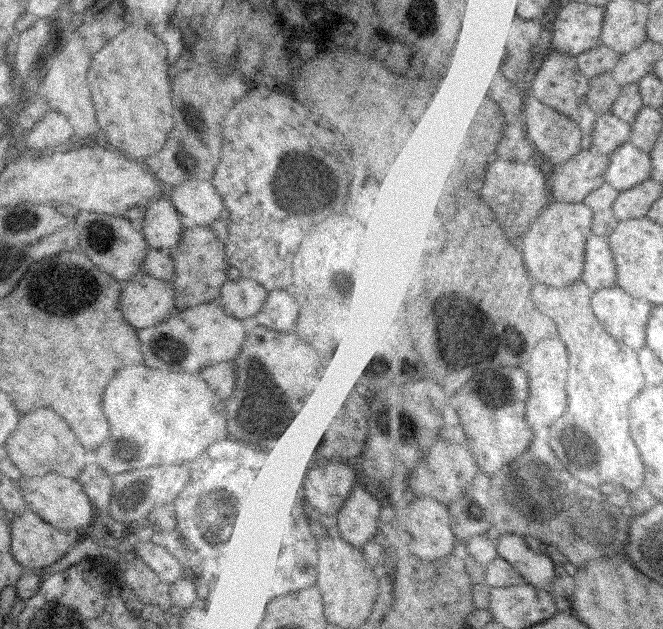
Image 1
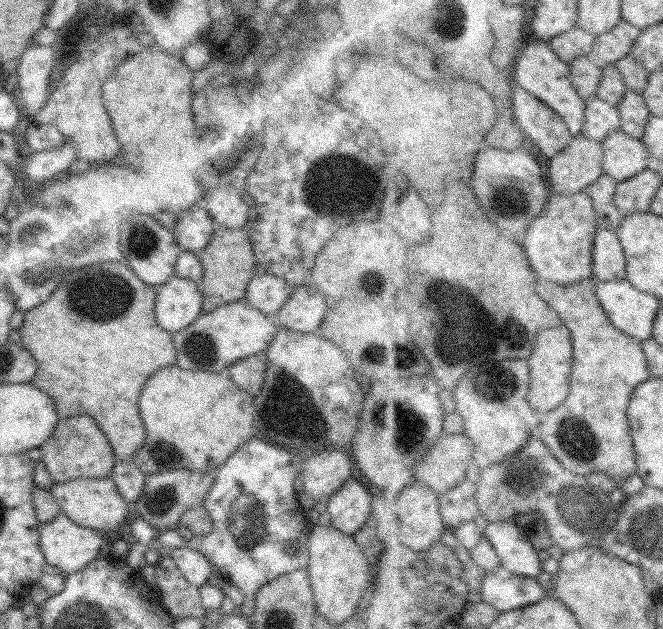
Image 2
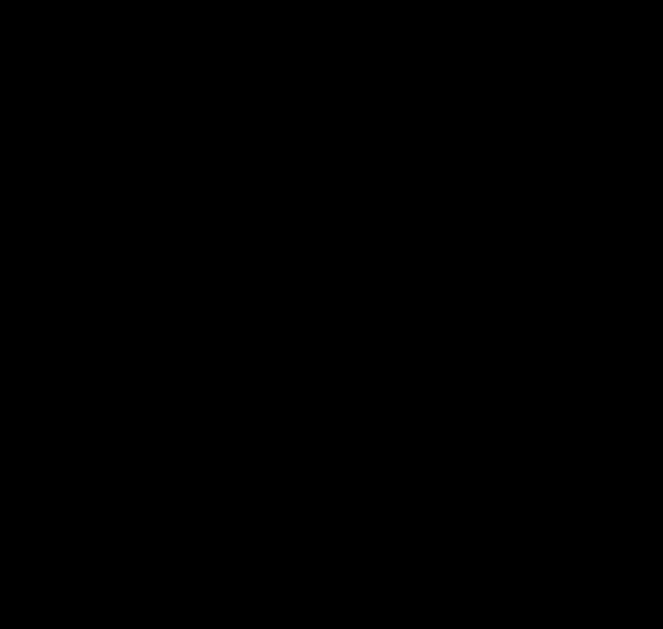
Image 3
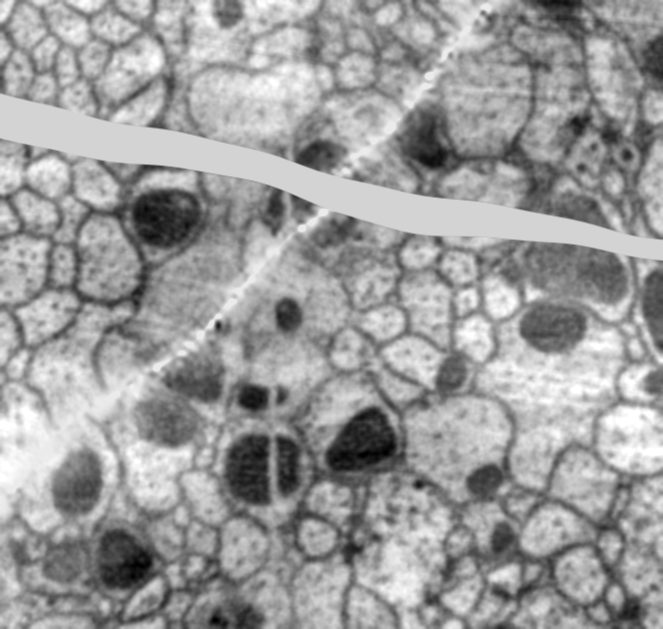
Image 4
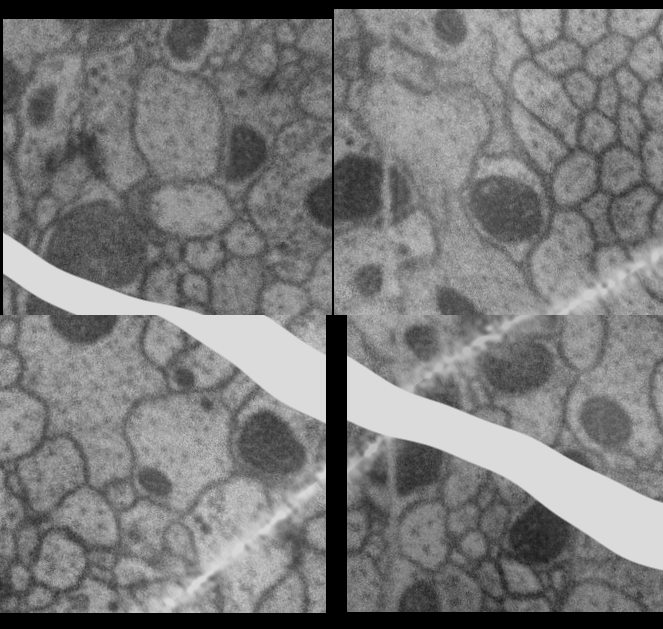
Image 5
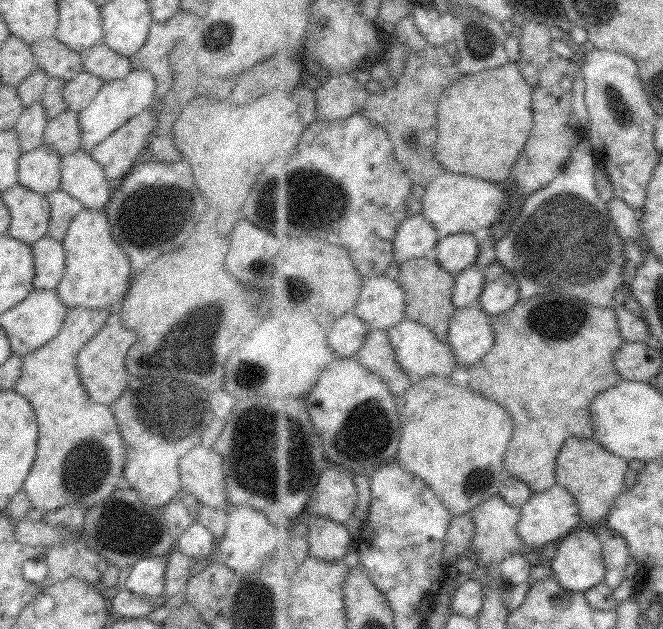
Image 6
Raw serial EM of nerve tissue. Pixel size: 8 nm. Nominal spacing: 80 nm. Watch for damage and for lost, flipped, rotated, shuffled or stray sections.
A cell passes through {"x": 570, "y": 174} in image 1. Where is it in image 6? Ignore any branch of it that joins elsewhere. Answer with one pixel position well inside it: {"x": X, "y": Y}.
{"x": 78, "y": 178}

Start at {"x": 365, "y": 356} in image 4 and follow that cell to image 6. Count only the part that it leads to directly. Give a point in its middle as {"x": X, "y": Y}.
{"x": 345, "y": 335}

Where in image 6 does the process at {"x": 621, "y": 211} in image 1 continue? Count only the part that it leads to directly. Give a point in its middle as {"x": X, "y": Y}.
{"x": 26, "y": 211}

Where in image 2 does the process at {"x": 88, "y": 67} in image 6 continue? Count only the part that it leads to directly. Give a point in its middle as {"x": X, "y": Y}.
{"x": 579, "y": 43}

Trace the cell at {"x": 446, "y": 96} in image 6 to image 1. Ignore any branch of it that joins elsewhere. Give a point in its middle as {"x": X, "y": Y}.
{"x": 130, "y": 80}

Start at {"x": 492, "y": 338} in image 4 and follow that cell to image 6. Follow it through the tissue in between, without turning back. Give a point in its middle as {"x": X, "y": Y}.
{"x": 469, "y": 334}

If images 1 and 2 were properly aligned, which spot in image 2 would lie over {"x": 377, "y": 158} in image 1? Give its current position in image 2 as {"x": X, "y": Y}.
{"x": 410, "y": 161}

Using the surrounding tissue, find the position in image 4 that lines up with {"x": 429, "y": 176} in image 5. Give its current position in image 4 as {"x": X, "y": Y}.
{"x": 243, "y": 192}

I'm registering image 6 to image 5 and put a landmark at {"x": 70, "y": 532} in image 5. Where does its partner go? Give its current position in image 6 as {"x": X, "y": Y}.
{"x": 573, "y": 529}

